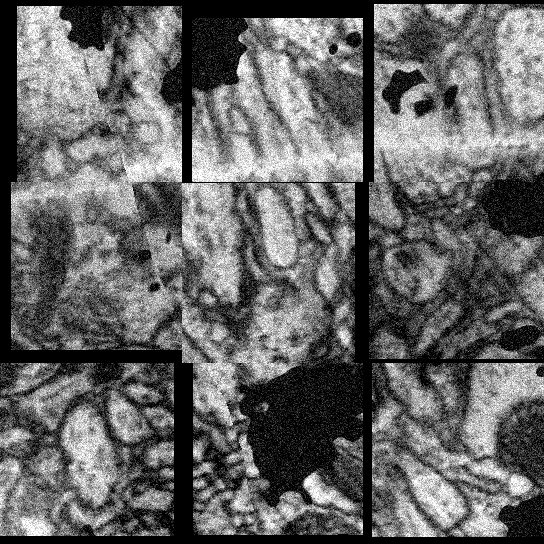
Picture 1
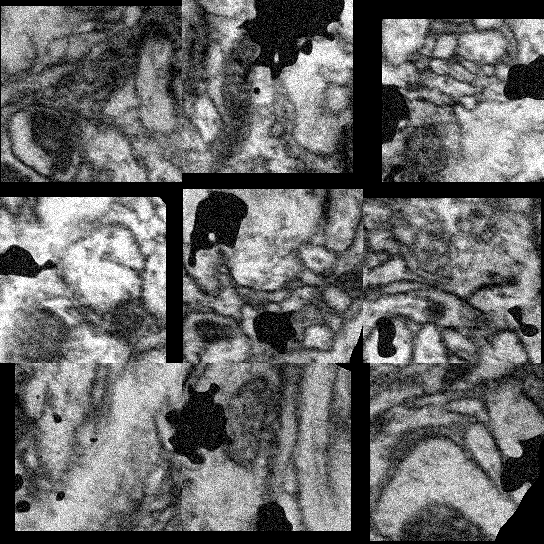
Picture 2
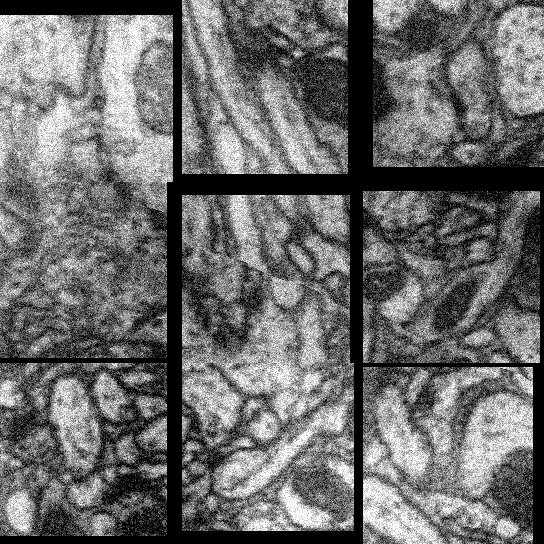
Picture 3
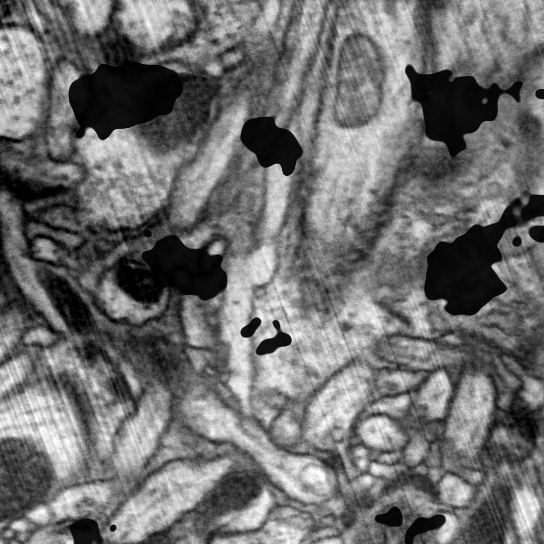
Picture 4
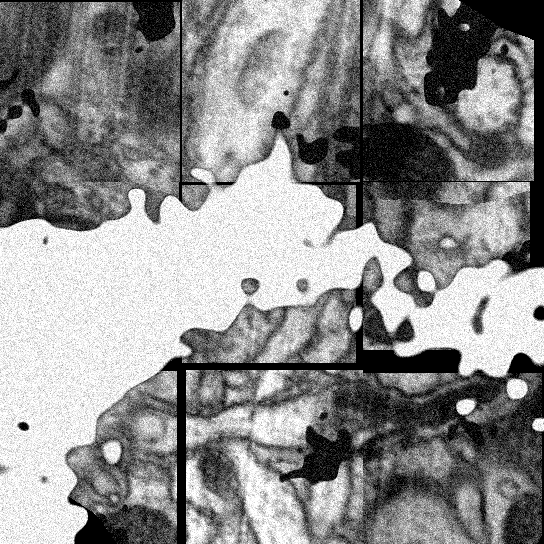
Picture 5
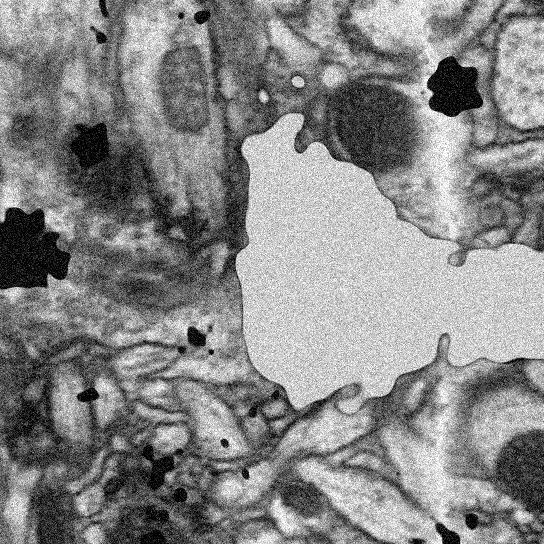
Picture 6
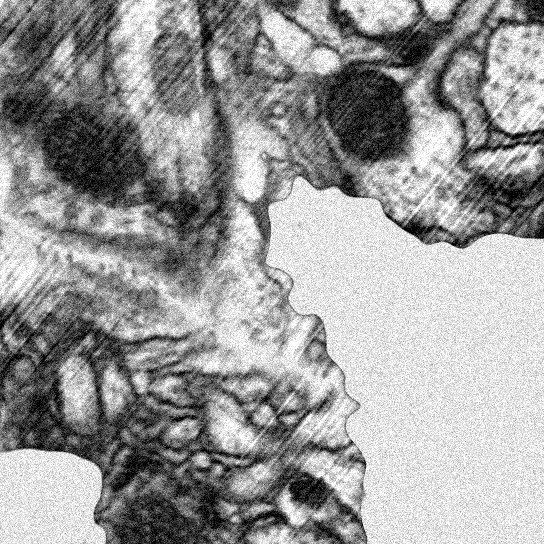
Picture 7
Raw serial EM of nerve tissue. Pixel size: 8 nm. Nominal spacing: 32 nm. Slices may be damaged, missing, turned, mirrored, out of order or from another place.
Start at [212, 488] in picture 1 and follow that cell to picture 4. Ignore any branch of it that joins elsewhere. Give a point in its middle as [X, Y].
[329, 420]

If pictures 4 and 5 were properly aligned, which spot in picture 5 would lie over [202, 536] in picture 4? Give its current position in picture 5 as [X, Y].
[225, 532]

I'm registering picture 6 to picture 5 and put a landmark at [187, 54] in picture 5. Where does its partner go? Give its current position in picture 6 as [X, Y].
[107, 116]

